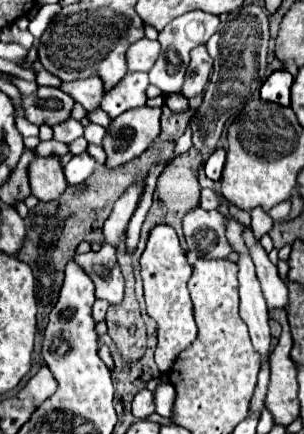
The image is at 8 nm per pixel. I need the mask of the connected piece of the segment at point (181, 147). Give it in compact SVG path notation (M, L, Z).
M188 128L188 130L174 142L174 156L172 156L172 158L176 158L178 154L184 154L190 146L192 146L192 130Z

